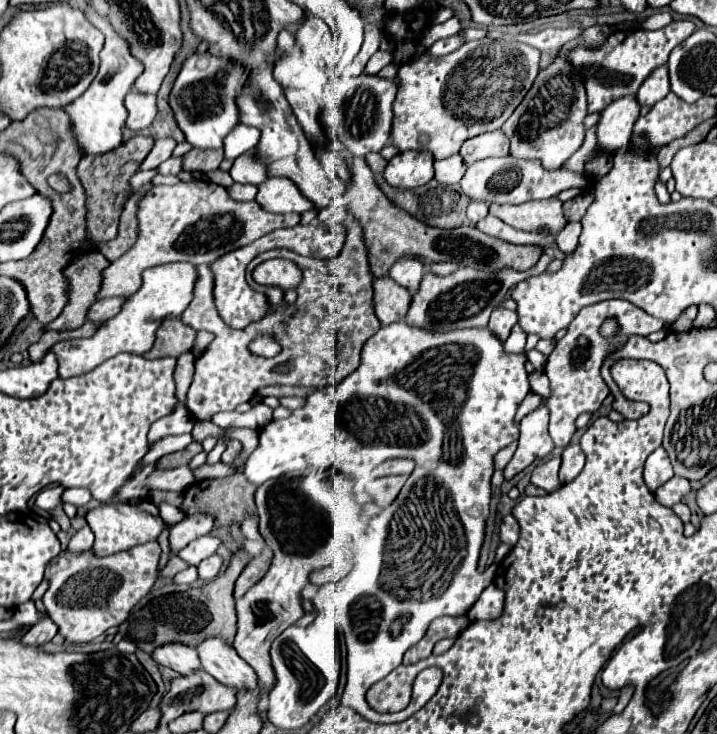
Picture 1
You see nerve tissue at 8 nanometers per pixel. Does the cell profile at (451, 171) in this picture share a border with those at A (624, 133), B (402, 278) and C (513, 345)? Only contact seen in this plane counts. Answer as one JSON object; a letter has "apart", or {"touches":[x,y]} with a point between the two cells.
{"A":"apart","B":"apart","C":"apart"}

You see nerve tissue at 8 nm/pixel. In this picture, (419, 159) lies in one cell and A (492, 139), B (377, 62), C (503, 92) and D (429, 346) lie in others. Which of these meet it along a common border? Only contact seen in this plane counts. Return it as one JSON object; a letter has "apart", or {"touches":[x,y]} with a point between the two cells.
{"A":"apart","B":"apart","C":{"touches":[420,151]},"D":"apart"}

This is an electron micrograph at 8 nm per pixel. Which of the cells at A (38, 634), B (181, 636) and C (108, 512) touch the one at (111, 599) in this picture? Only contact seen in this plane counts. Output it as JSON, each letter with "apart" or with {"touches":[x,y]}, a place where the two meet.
{"A":{"touches":[50,616]},"B":{"touches":[128,619]},"C":{"touches":[121,551]}}

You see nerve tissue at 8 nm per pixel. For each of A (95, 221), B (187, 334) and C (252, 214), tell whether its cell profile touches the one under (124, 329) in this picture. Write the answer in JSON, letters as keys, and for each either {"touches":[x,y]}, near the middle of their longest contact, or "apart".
{"A":"apart","B":{"touches":[155,333]},"C":{"touches":[158,265]}}

